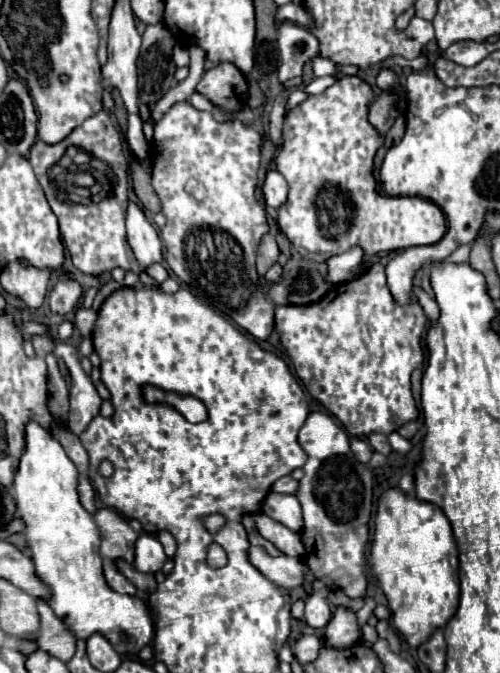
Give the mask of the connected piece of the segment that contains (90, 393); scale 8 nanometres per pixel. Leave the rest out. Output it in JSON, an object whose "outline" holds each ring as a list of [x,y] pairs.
{"outline":[[[57,342],[53,348],[53,354],[67,364],[69,374],[71,374],[71,390],[69,390],[71,392],[71,410],[69,410],[67,426],[73,434],[81,434],[89,426],[89,422],[99,414],[103,400],[97,394],[91,378],[83,372],[75,346]]]}

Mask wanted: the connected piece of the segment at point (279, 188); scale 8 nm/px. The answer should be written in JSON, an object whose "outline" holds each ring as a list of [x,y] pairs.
{"outline":[[[269,170],[263,184],[263,196],[265,196],[267,206],[279,208],[287,200],[287,190],[289,188],[287,188],[285,178],[277,170]]]}

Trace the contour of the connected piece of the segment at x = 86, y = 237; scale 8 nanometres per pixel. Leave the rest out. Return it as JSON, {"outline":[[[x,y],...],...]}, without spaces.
{"outline":[[[101,110],[59,144],[51,146],[37,140],[29,152],[29,162],[59,218],[61,238],[73,266],[85,274],[101,274],[113,268],[137,272],[137,260],[125,236],[129,168],[113,118]]]}

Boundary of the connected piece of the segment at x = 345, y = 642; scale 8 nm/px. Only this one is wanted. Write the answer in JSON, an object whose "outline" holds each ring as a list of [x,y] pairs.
{"outline":[[[341,622],[341,624],[329,624],[325,628],[325,642],[335,648],[351,646],[359,640],[359,626],[357,622]]]}

